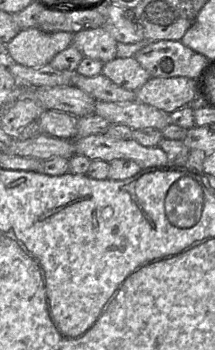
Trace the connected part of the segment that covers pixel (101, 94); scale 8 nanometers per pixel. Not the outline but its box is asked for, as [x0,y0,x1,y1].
[71,72,136,103]

